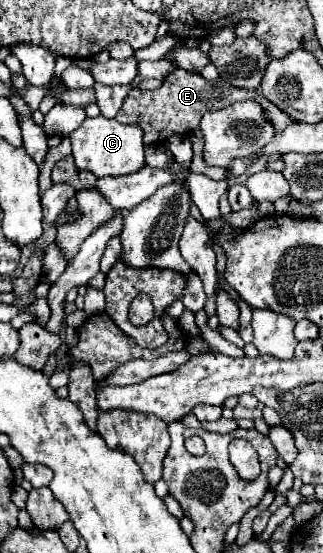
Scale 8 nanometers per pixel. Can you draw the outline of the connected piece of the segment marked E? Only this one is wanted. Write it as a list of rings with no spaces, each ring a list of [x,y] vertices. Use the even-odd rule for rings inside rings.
[[[176,69],[172,71],[162,87],[154,89],[154,91],[144,91],[144,89],[132,89],[126,97],[126,101],[122,103],[122,109],[118,111],[116,119],[120,123],[132,123],[132,125],[140,125],[144,131],[144,143],[152,145],[152,143],[160,143],[166,141],[170,135],[188,135],[190,131],[194,131],[202,119],[202,115],[206,111],[212,109],[224,109],[228,105],[232,105],[234,101],[244,101],[244,99],[256,99],[262,109],[266,111],[266,117],[272,121],[274,127],[278,127],[276,131],[280,133],[286,125],[294,123],[286,113],[282,113],[278,107],[274,107],[270,101],[266,101],[266,97],[258,95],[256,91],[246,91],[246,89],[236,89],[230,83],[218,79],[218,81],[206,81],[202,79],[198,73],[190,73],[186,69]]]

